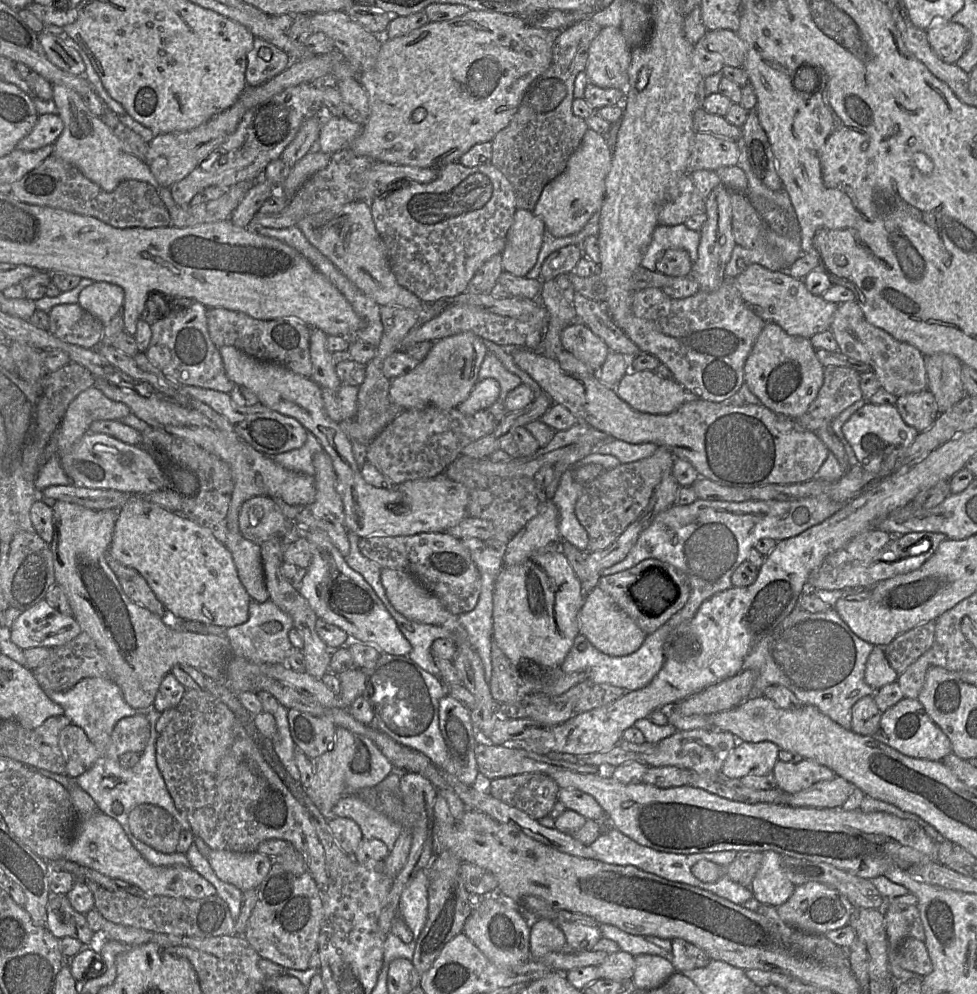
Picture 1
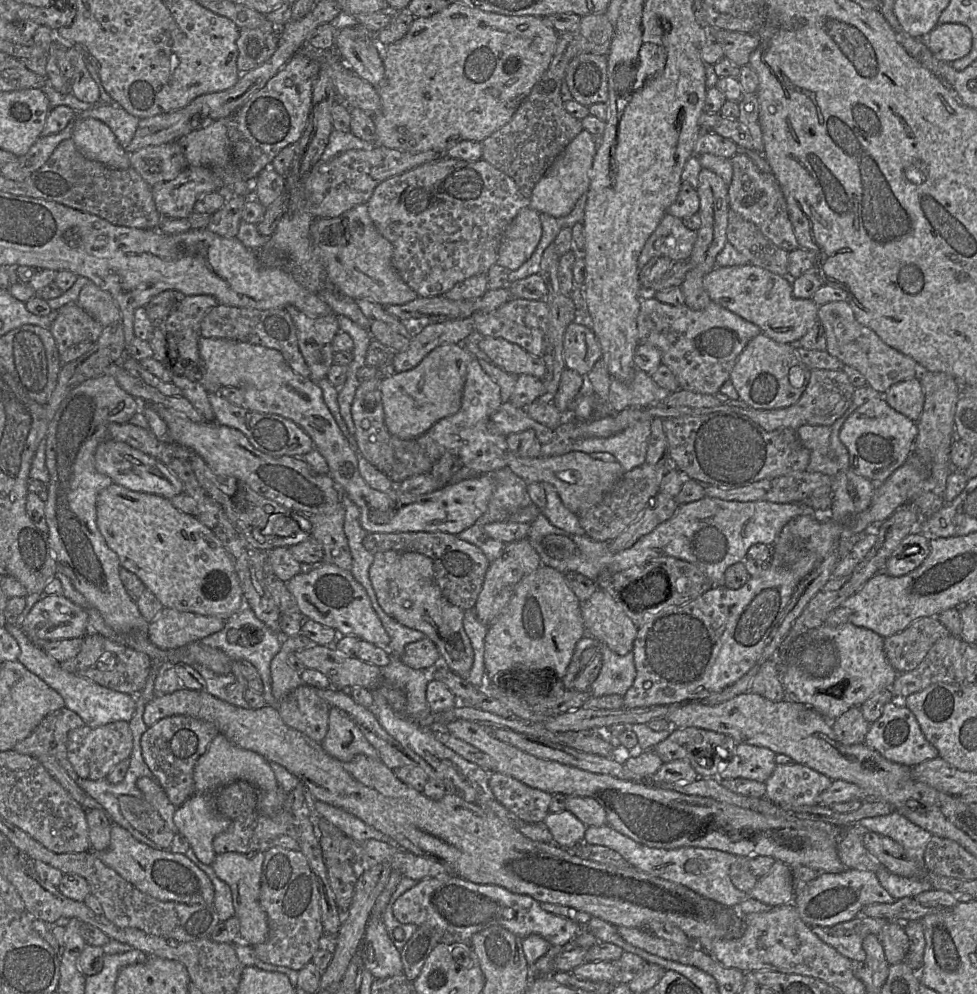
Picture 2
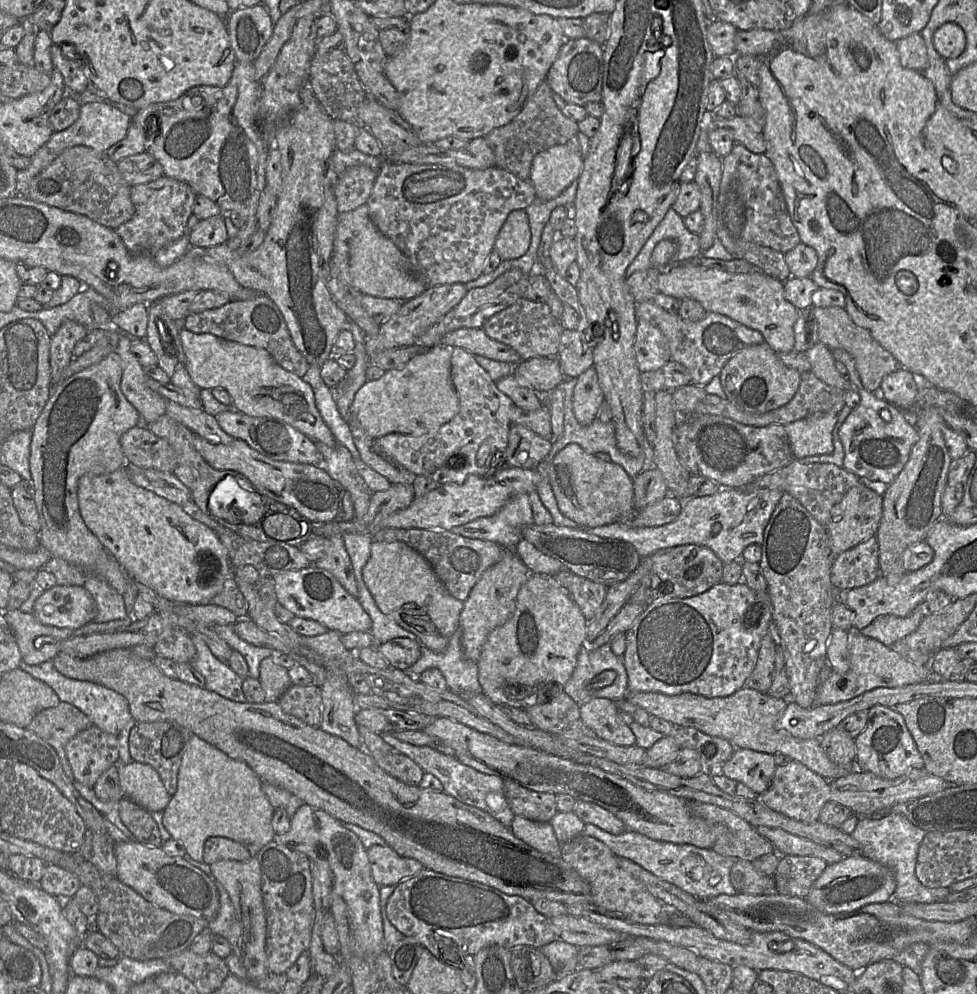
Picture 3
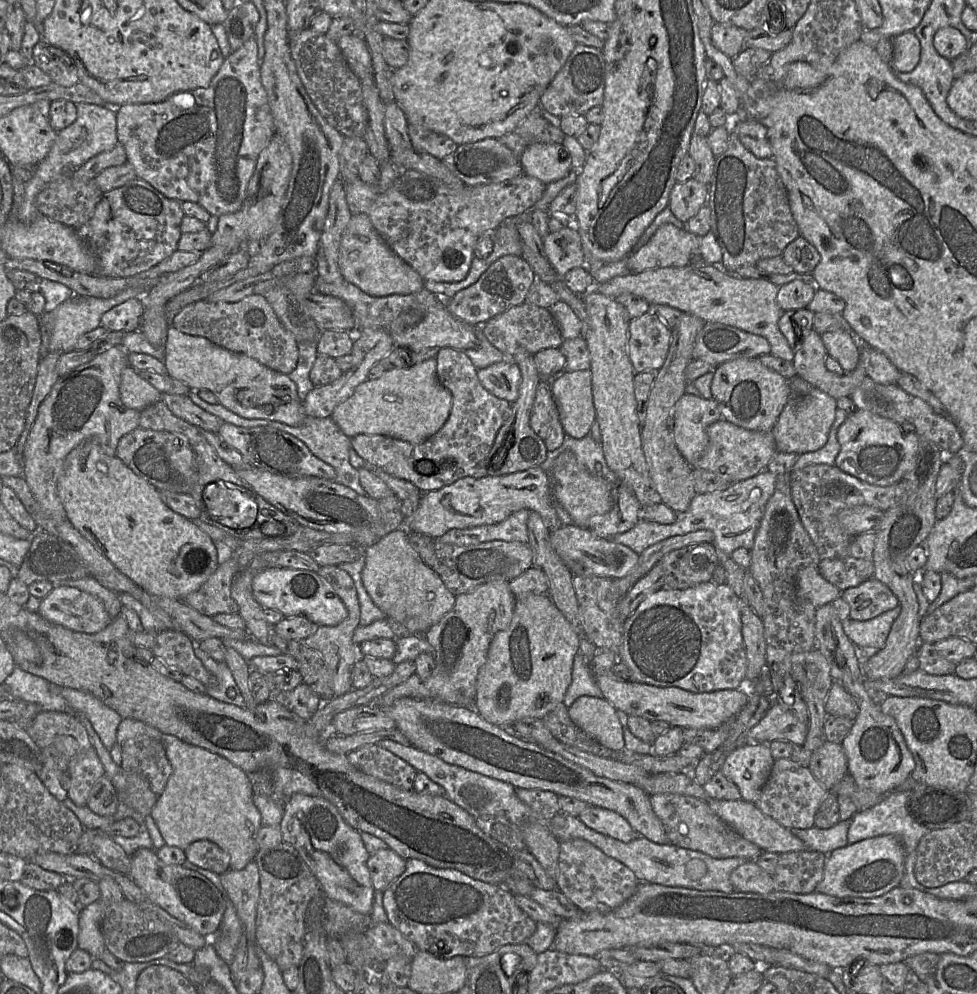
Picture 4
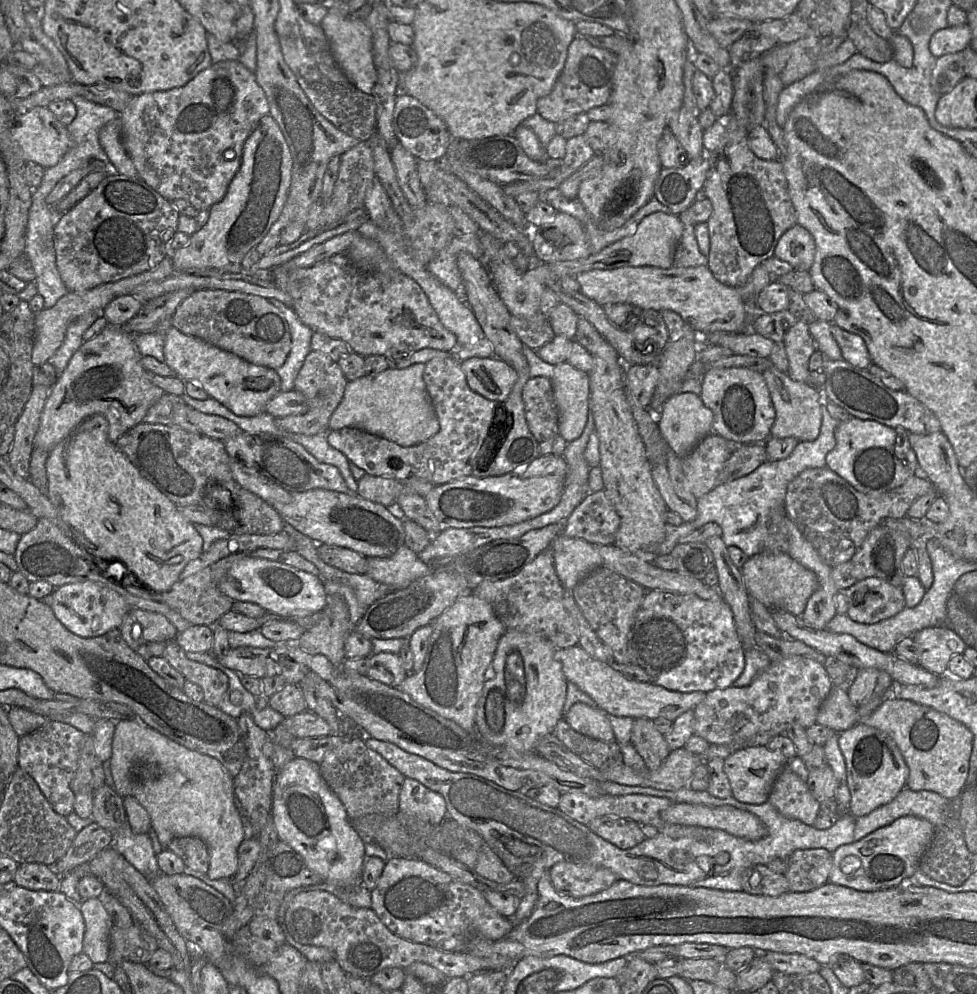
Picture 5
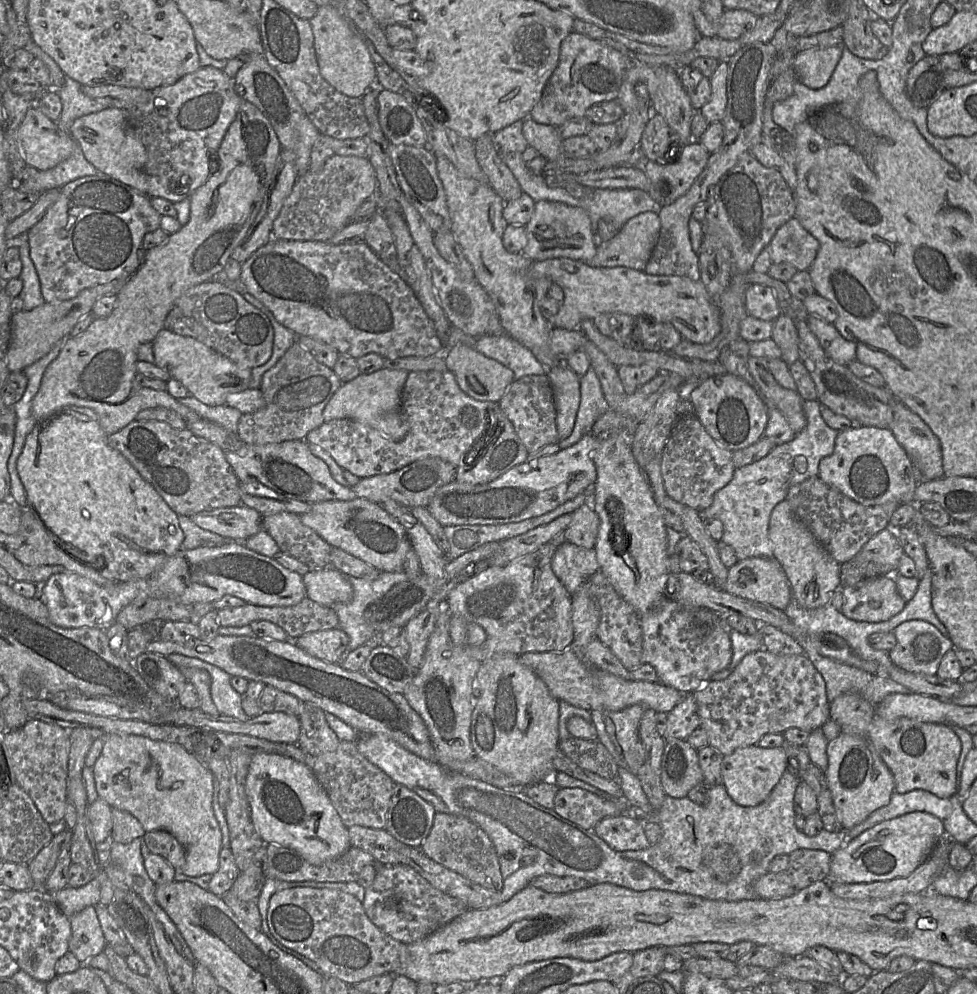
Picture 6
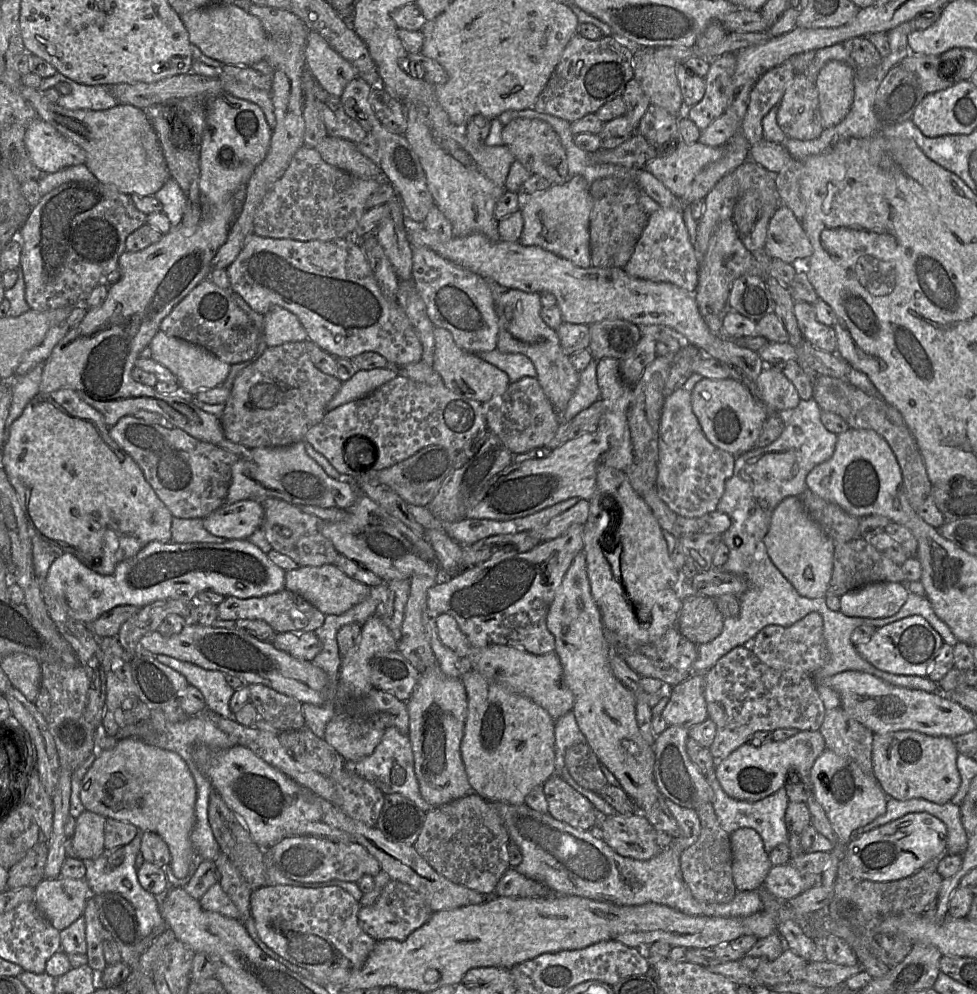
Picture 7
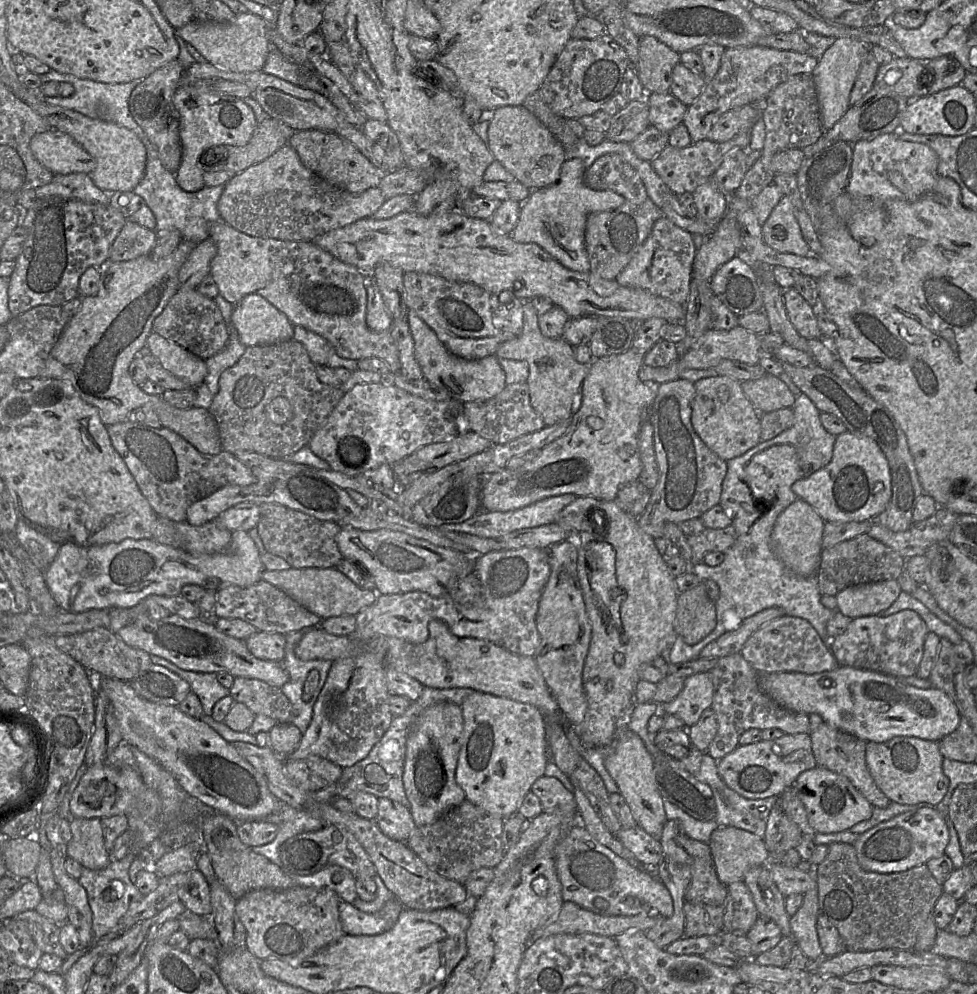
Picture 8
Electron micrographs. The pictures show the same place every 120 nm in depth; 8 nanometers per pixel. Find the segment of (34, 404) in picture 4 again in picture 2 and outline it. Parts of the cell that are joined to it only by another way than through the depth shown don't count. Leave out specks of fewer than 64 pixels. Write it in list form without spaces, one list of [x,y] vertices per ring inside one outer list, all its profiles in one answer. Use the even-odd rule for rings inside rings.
[[[68,303],[58,309],[49,328],[59,355],[79,343],[94,344],[102,330],[103,326],[76,303]]]

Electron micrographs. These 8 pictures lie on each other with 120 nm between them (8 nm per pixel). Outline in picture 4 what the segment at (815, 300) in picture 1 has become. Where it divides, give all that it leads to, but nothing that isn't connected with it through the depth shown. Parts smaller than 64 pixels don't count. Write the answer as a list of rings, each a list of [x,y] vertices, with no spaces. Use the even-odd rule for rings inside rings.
[[[690,263],[684,267],[656,268],[617,276],[610,281],[595,284],[594,288],[612,298],[632,293],[646,300],[652,307],[668,305],[705,322],[722,323],[762,336],[769,342],[773,356],[793,361],[794,351],[778,327],[778,321],[784,314],[777,303],[780,287],[765,279],[741,278],[724,271],[721,266]]]

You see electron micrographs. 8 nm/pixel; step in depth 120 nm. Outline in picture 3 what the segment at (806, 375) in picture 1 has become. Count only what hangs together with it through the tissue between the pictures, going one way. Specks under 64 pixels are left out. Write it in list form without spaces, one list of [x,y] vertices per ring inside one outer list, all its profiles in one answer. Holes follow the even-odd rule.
[[[766,342],[742,349],[728,360],[719,376],[726,399],[753,414],[767,413],[786,405],[794,397],[801,380],[801,373],[783,364]]]

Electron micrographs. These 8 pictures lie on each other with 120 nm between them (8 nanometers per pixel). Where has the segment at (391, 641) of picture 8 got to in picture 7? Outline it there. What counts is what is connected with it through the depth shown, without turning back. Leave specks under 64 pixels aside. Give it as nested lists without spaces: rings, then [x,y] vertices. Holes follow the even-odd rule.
[[[447,614],[436,618],[437,634],[440,641],[461,658],[468,658],[471,670],[477,671],[486,679],[494,681],[508,690],[526,696],[545,709],[556,721],[574,706],[574,695],[564,684],[563,668],[555,652],[544,655],[535,655],[522,649],[489,645],[484,648],[473,647],[466,636],[461,632],[456,620]]]

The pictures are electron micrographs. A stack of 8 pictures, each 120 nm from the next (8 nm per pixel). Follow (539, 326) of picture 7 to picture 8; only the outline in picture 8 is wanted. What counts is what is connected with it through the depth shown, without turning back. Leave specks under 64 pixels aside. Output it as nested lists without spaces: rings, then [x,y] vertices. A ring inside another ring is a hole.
[[[523,301],[523,330],[512,340],[501,343],[495,355],[497,358],[524,361],[529,367],[527,385],[530,403],[541,416],[545,426],[552,426],[570,419],[576,408],[579,391],[589,372],[589,365],[580,364],[575,360],[574,347],[565,339],[545,337],[538,325],[538,314],[531,301]]]

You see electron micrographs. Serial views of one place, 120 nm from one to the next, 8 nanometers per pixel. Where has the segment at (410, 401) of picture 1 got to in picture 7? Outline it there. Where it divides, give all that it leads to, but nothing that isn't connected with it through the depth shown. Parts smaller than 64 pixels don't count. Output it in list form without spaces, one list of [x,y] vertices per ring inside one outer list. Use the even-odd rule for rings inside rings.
[[[376,368],[371,370],[358,370],[345,382],[342,382],[340,390],[327,404],[325,413],[345,403],[363,398],[382,386],[386,382],[396,378],[398,373],[388,368]]]

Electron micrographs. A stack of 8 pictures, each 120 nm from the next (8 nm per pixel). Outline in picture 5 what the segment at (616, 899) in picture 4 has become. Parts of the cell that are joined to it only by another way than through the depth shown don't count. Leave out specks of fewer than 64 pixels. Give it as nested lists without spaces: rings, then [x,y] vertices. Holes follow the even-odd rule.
[[[571,862],[556,863],[548,872],[554,889],[574,898],[598,893],[619,880],[614,872],[605,867]]]

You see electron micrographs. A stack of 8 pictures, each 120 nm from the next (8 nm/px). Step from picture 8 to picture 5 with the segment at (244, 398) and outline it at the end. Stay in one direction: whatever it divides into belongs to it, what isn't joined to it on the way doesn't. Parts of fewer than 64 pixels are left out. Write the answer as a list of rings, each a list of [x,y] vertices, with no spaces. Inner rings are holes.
[[[311,350],[294,381],[294,390],[303,394],[307,400],[307,411],[299,415],[276,417],[276,425],[288,432],[303,435],[316,435],[325,430],[329,430],[329,418],[341,402],[347,383],[348,380],[337,362],[334,362],[329,356],[321,352]]]

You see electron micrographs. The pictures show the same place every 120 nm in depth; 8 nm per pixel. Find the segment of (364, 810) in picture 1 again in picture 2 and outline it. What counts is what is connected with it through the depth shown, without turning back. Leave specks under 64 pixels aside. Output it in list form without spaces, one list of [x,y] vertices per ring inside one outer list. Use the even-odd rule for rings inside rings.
[[[315,801],[314,814],[326,818],[359,845],[369,840],[393,843],[389,836],[340,807],[323,801]]]

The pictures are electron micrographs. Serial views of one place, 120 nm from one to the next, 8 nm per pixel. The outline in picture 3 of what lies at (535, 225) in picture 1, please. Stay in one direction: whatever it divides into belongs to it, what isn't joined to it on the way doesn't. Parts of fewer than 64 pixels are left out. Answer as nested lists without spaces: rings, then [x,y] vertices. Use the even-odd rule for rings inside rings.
[[[524,210],[511,212],[495,240],[494,249],[501,260],[514,260],[522,257],[529,249],[531,230]]]

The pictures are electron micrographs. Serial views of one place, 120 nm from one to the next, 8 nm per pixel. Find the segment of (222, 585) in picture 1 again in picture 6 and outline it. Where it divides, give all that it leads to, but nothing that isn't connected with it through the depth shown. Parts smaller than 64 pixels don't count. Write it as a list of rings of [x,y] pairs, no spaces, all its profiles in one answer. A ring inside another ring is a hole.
[[[70,406],[36,423],[26,436],[16,469],[23,483],[28,507],[40,519],[54,542],[112,581],[131,581],[151,576],[168,558],[182,549],[184,533],[175,513],[131,463],[108,442],[97,413]]]

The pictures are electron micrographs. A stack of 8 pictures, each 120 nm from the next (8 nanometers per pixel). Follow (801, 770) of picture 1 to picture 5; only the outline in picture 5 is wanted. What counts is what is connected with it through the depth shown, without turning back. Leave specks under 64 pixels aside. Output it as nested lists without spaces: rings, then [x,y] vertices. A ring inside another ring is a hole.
[[[787,764],[777,776],[768,802],[783,816],[810,826],[820,807],[820,802],[812,795],[806,781],[789,769]]]

